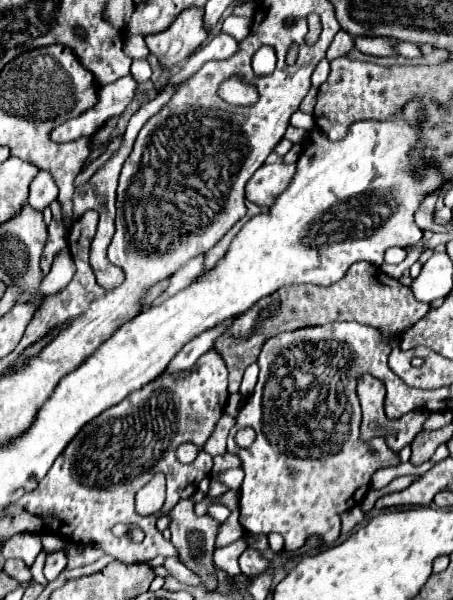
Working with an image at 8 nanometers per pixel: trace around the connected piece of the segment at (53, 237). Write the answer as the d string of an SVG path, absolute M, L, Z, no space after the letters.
M52 221L52 223L48 225L48 243L46 243L46 249L44 249L44 255L42 255L42 263L40 263L44 275L48 275L56 251L64 249L66 245L68 245L68 243L66 243L66 231L64 231L64 227L62 227L60 223Z

